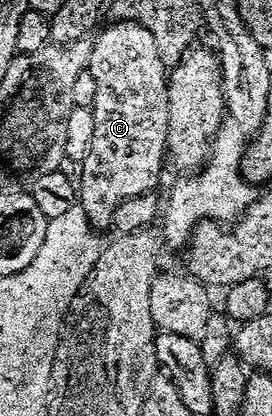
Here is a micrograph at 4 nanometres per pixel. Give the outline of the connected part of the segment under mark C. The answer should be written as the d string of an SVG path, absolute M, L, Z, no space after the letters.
M117 19L112 23L114 25L106 24L92 38L93 50L88 69L97 88L91 106L95 131L91 135L88 153L79 161L79 205L85 210L90 224L95 227L105 224L108 226L121 201L135 195L153 193L157 180L161 177L161 164L166 164L167 161L165 144L169 118L169 79L167 65L165 69L165 61L161 58L162 42L152 30L139 21Z

